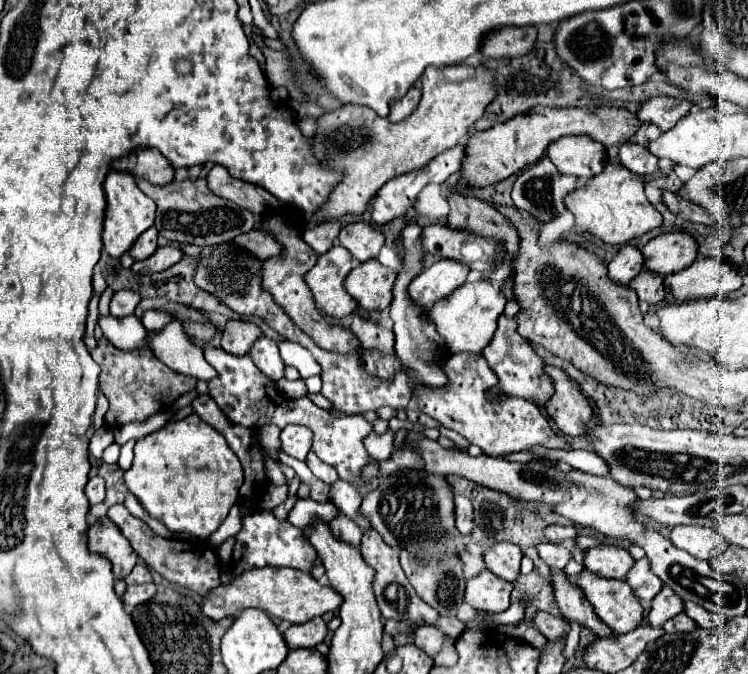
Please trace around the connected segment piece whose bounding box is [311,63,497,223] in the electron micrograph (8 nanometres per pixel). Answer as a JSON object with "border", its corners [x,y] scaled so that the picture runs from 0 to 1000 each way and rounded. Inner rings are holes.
{"border":[[[616,93],[590,102],[574,99],[563,120],[566,144],[555,168],[533,182],[523,182],[517,174],[507,174],[499,162],[485,156],[461,156],[426,174],[418,227],[443,251],[459,251],[459,269],[445,280],[440,298],[416,322],[416,331],[440,322],[456,325],[459,319],[483,319],[520,266],[571,245],[579,233],[611,215],[614,206],[622,206],[654,150],[664,141],[659,102],[648,102],[648,96],[630,99]]]}

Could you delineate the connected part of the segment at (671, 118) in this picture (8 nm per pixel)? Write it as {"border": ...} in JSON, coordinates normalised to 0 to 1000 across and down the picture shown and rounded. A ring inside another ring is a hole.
{"border":[[[873,144],[860,153],[852,174],[857,182],[873,182],[884,194],[894,194],[902,182],[916,174],[924,162],[918,147],[897,147],[897,144]]]}

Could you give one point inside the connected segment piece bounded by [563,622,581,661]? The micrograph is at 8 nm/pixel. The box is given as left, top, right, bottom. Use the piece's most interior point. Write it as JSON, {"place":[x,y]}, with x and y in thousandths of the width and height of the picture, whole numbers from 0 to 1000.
{"place":[762,960]}

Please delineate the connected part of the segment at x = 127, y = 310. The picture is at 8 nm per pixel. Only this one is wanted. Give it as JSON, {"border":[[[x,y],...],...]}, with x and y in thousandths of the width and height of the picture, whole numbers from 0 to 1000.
{"border":[[[154,432],[151,435],[151,444],[148,444],[148,453],[146,453],[146,461],[151,470],[167,470],[167,467],[175,467],[186,450],[186,435],[180,432]]]}

